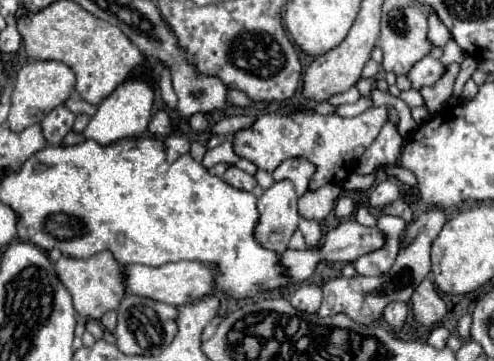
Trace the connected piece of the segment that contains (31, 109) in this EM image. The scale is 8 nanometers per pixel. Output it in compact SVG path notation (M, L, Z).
M39 60L39 62L29 62L25 64L15 80L15 90L11 96L11 110L9 110L9 128L13 132L21 132L27 126L39 124L49 110L55 106L61 106L75 90L75 74L73 70L63 64L63 62L53 62L53 60Z

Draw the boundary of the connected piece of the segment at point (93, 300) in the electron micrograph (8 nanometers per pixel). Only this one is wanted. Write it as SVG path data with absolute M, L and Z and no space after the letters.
M109 250L95 254L93 258L87 258L87 260L61 256L55 264L55 270L57 270L61 282L65 284L65 288L69 290L69 294L73 296L73 306L75 306L77 314L83 316L85 320L89 320L89 318L99 320L105 312L117 310L117 306L121 304L121 298L127 292L125 266L119 264Z

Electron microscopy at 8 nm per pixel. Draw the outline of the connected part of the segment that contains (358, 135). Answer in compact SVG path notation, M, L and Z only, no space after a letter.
M387 106L369 108L359 116L343 118L337 114L321 116L321 114L281 114L269 112L259 116L249 128L235 132L233 136L233 150L237 156L251 160L257 168L265 172L273 172L283 160L303 156L317 166L309 182L309 190L317 190L329 182L341 184L353 170L359 156L365 148L377 138L381 126L387 120Z

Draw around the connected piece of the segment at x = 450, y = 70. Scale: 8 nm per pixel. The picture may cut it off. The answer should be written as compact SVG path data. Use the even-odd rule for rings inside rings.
M449 64L449 66L445 66L445 74L433 86L423 86L419 90L423 94L423 98L425 98L425 106L427 106L427 110L431 114L441 112L445 102L451 98L457 72L459 72L459 64Z

